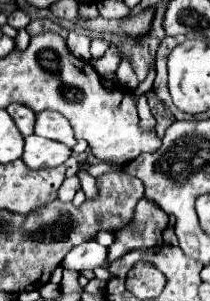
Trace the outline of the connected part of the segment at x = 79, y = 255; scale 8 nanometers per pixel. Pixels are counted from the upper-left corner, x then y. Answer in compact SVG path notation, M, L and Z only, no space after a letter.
M89 240L89 242L75 246L67 258L69 258L69 262L61 262L61 268L65 268L65 270L75 270L75 272L95 270L99 266L105 266L107 248L97 244L95 240Z

